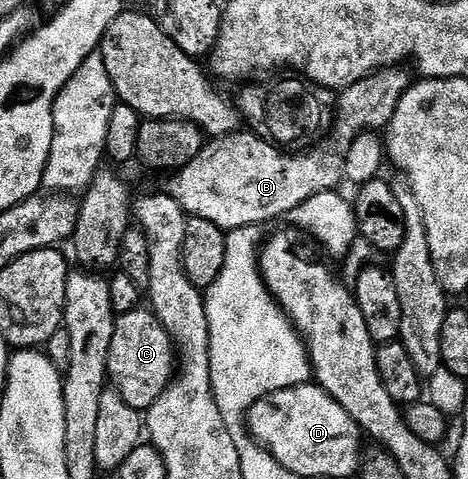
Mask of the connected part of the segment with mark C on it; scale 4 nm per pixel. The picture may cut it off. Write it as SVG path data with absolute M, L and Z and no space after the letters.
M139 307L133 312L118 316L115 338L111 338L109 380L127 402L127 406L148 410L159 398L159 394L167 390L174 375L175 345L157 315L152 310Z

